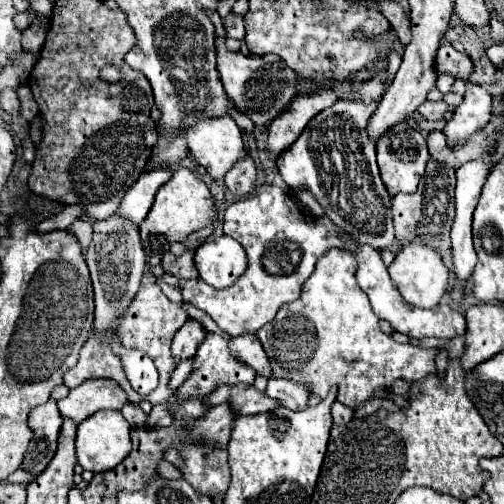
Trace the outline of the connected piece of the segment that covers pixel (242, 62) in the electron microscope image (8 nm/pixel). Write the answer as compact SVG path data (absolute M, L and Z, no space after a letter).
M220 36L216 38L216 60L218 60L218 72L226 88L226 94L242 114L252 118L256 126L272 122L282 110L286 110L286 106L298 94L296 72L288 68L288 64L280 56L274 56L274 54L250 58L250 56L244 56L242 52L230 52L224 46L224 40L226 38L220 38Z

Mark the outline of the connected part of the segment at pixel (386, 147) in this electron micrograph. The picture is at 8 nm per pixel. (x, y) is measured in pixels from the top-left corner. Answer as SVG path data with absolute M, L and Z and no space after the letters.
M402 122L388 130L380 142L378 142L378 166L382 174L382 182L390 196L396 196L398 192L414 192L418 188L418 182L426 170L430 154L426 148L426 138L420 134L418 128L410 126L410 122Z

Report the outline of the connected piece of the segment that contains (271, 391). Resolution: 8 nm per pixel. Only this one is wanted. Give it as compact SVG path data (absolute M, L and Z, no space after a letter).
M270 378L268 380L268 388L266 388L266 396L278 400L284 408L290 410L304 410L306 402L308 402L308 388L290 380L276 380Z

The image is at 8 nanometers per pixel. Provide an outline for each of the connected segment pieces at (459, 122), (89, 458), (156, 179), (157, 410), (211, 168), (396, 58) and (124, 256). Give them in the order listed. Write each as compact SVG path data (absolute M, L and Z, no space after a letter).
M468 82L462 104L454 110L454 116L446 122L444 134L450 142L464 142L478 132L491 118L492 96L486 88Z
M102 410L86 418L78 426L76 434L76 456L78 464L90 472L106 472L118 466L130 454L130 424L124 420L120 412Z
M166 168L166 170L152 170L144 176L138 178L138 182L126 192L118 212L134 222L136 226L140 226L140 222L148 216L152 204L154 204L154 196L158 192L158 188L168 182L168 178L172 176L172 170Z
M154 406L148 418L148 426L170 426L172 418L170 418L170 406Z
M222 116L222 118L212 118L212 120L200 120L196 124L196 128L188 128L184 132L190 154L196 158L196 162L200 166L204 166L208 170L208 174L214 180L222 180L226 176L226 172L242 158L248 156L246 146L244 146L244 138L240 128L236 126L236 122L230 116Z
M392 50L388 53L388 80L386 81L386 90L389 88L390 84L395 77L396 72L398 71L402 57L399 53L395 53L396 51Z
M118 214L94 222L94 238L86 250L86 262L90 268L96 298L94 332L97 336L111 333L116 320L126 311L126 306L130 306L130 298L134 298L138 292L146 268L146 254L140 244L138 228L130 226L124 218L118 218Z

